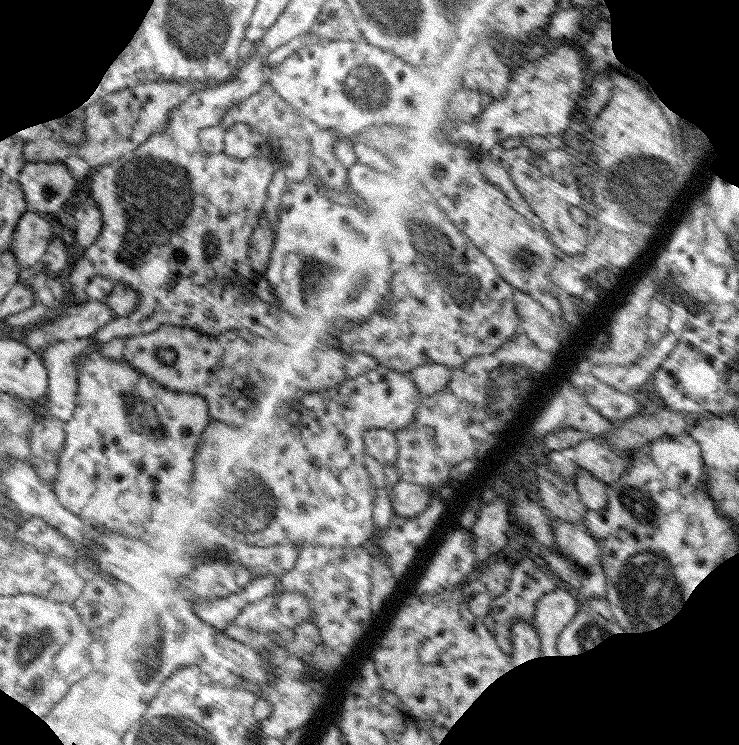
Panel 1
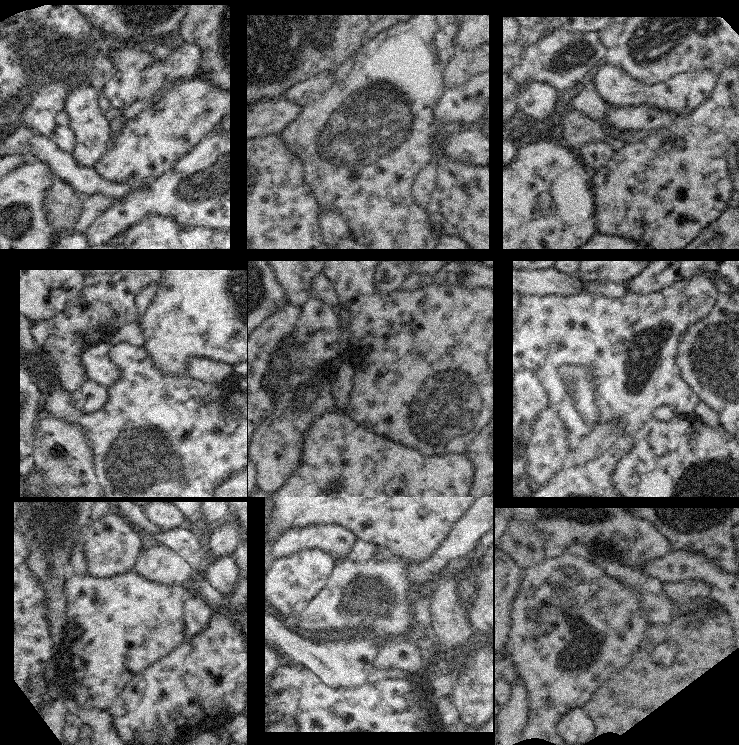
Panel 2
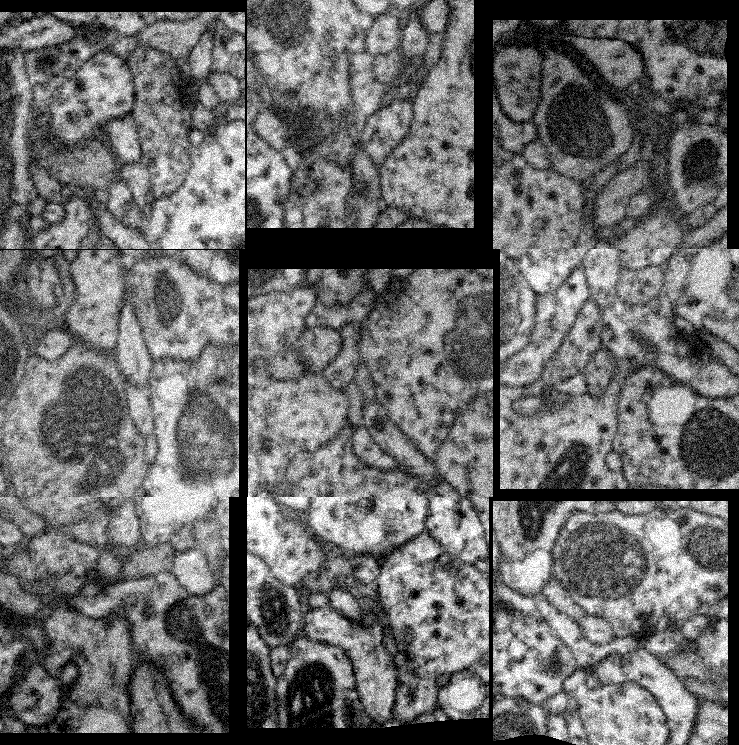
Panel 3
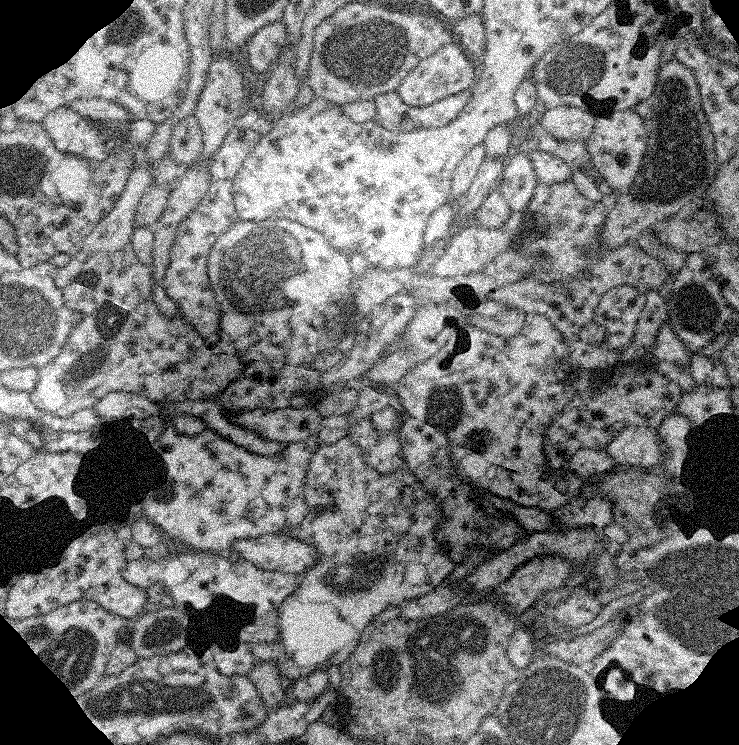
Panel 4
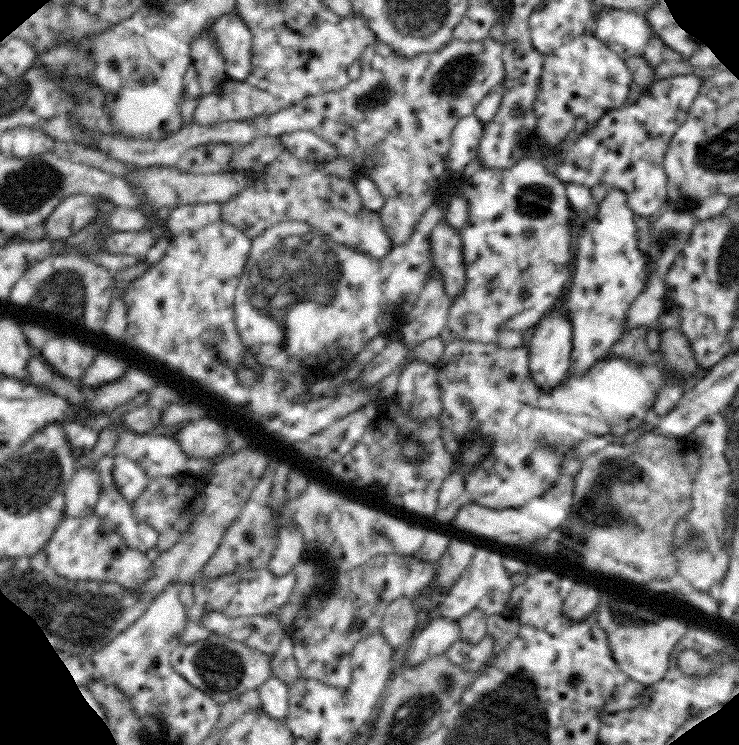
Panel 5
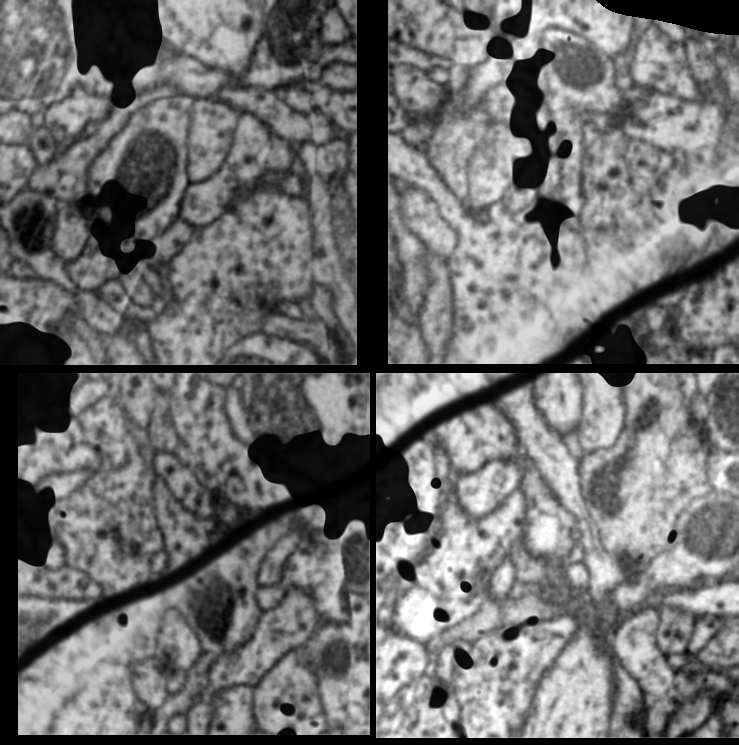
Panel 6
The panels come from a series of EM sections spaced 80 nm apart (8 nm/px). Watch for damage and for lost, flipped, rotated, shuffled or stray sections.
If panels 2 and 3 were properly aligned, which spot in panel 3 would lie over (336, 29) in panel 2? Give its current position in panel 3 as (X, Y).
(110, 478)

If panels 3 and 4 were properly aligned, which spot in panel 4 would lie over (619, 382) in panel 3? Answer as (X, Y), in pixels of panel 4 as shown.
(123, 207)

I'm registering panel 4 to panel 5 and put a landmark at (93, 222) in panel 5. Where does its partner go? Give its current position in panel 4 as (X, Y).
(269, 58)

